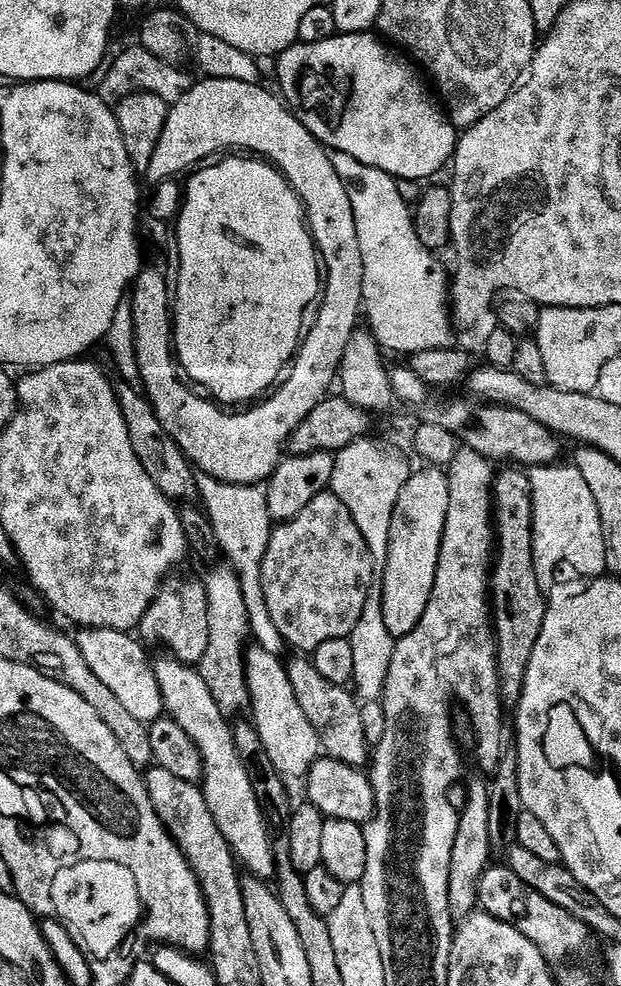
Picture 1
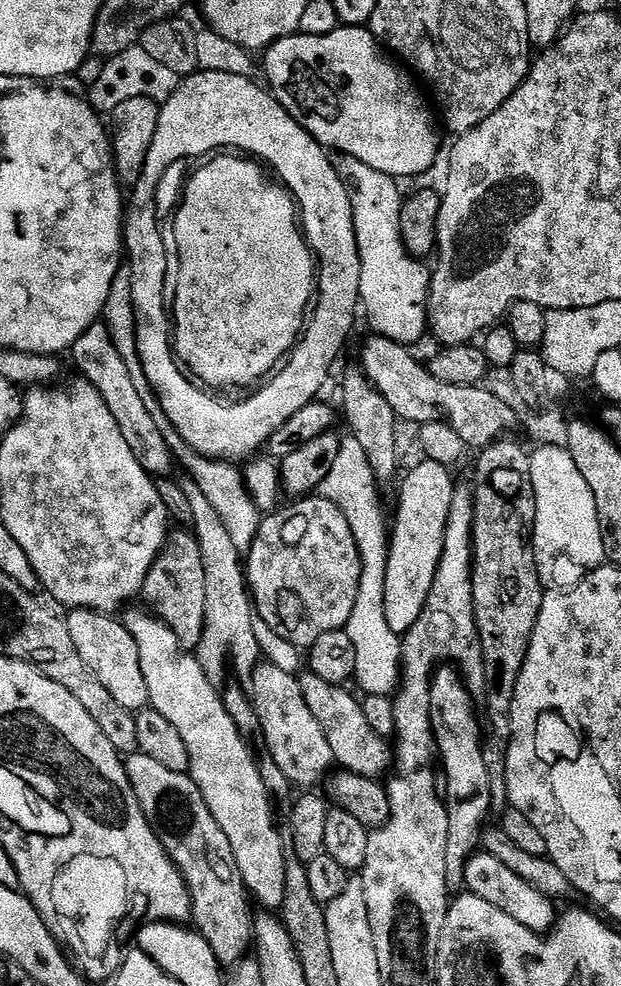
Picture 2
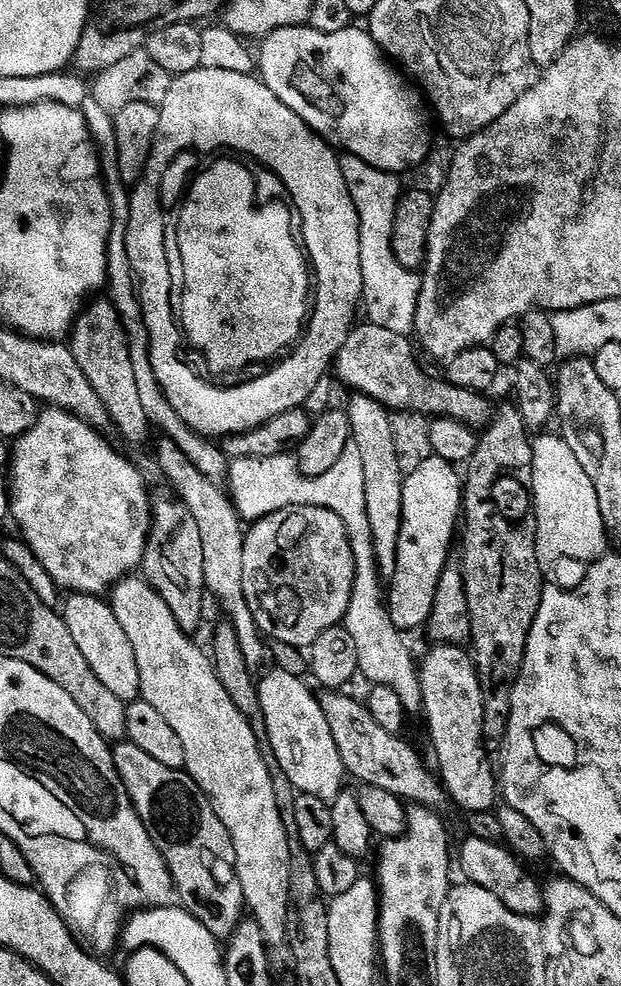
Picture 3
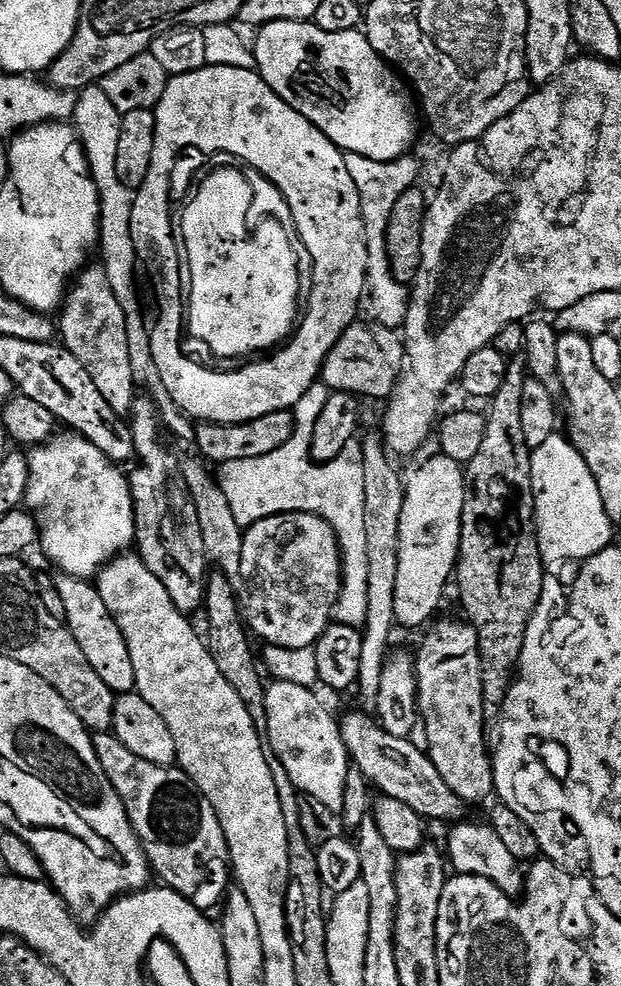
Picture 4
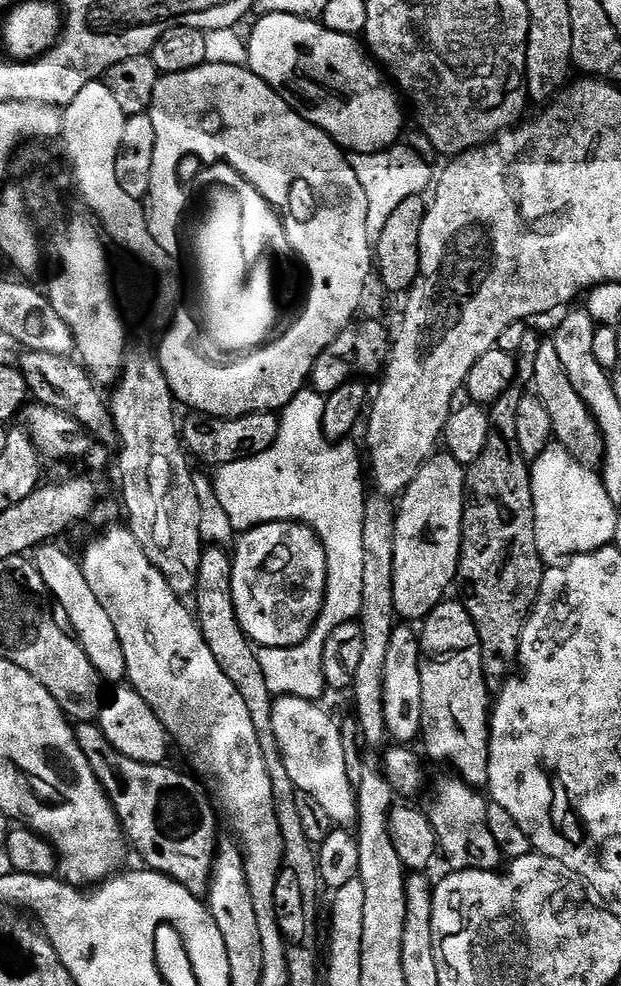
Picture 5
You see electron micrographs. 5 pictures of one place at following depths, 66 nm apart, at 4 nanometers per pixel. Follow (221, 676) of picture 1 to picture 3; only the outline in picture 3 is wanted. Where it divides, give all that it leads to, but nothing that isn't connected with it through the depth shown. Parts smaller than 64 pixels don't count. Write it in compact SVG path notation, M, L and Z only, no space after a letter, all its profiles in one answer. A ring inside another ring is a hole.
M163 438L157 439L154 458L158 466L162 466L163 473L169 479L173 493L183 500L184 505L194 514L194 523L202 534L202 566L204 567L204 586L209 597L216 596L220 608L225 612L227 623L234 626L238 634L238 642L242 646L242 654L250 658L260 648L262 633L254 622L254 614L250 614L250 606L246 606L246 594L242 590L242 550L246 535L240 516L219 483L210 481L198 468L174 446L174 442Z

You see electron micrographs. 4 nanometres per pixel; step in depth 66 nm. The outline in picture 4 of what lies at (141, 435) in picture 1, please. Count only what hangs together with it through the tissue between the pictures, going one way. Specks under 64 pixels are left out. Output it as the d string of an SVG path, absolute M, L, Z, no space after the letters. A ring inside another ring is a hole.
M88 266L75 277L74 283L69 287L62 305L62 311L58 316L58 336L65 348L86 366L86 374L98 386L98 391L106 402L110 402L110 410L114 414L127 417L132 411L132 403L138 398L138 385L134 378L134 370L130 367L130 342L126 339L126 314L122 312L122 305L114 296L114 290L110 288L110 278L106 276L106 270L102 266Z

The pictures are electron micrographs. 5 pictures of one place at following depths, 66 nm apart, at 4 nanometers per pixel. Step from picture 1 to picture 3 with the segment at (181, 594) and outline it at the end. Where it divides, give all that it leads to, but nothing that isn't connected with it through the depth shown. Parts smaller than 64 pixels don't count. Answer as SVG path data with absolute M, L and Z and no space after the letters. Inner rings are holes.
M175 495L152 500L152 525L146 542L142 576L160 595L162 602L170 606L170 614L174 614L174 622L178 622L182 631L189 634L195 633L195 628L204 620L204 600L206 601L204 567L202 566L202 534L198 530L198 525L194 523L194 514L190 514L183 500Z

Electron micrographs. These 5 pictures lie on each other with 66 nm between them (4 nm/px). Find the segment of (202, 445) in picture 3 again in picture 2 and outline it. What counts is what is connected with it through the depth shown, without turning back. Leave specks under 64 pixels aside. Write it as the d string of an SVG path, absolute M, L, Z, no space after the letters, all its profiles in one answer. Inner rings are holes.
M121 270L114 278L114 286L110 290L110 298L104 307L102 320L108 325L110 338L114 338L114 346L118 346L118 354L122 354L122 362L126 362L130 378L138 395L142 397L146 411L150 413L150 418L154 418L158 430L162 430L162 438L166 438L166 446L170 446L173 461L178 462L179 467L181 464L188 471L185 472L187 479L194 481L198 490L202 490L202 494L206 494L210 506L214 506L214 510L218 510L218 518L222 518L222 523L226 525L234 546L238 546L240 553L246 554L252 549L252 543L260 529L262 511L271 511L279 503L278 494L281 495L282 492L279 469L269 459L255 459L246 466L249 467L246 470L245 483L243 474L236 469L239 467L224 460L211 460L208 456L198 454L198 450L194 450L194 446L187 444L182 438L182 434L178 434L178 430L174 430L170 418L166 418L162 406L150 386L150 378L146 378L146 374L142 370L142 358L138 354L138 338L136 337L131 271ZM341 439L334 470L326 474L326 482L318 489L350 522L354 530L354 542L358 542L358 554L362 558L362 582L358 586L358 602L354 602L354 614L350 614L347 631L350 642L354 642L354 654L358 654L355 683L360 683L361 693L370 696L392 696L400 687L400 659L402 658L402 637L390 630L386 623L386 566L390 547L390 520L384 517L380 505L380 492L372 483L376 480L370 470L366 450L358 441ZM368 480L373 484L368 484ZM259 507L263 509L261 512Z

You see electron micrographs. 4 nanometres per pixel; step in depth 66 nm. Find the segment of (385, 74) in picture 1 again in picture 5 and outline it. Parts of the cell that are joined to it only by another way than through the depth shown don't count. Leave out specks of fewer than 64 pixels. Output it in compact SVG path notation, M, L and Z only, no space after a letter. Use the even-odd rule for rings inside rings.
M270 12L259 18L261 20L253 26L252 33L247 33L246 36L247 67L251 68L255 76L268 83L299 116L321 128L329 138L340 145L341 149L349 153L382 152L399 141L396 139L400 136L404 116L400 113L397 89L389 83L385 73L373 63L357 37L334 34L334 30L324 27L323 23L302 16Z

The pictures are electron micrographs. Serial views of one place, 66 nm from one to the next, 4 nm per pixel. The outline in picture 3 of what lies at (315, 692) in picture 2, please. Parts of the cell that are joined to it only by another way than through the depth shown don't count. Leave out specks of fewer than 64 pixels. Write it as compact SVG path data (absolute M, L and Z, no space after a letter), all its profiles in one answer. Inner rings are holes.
M330 690L319 697L322 712L338 745L345 773L349 777L354 776L361 785L388 790L407 803L428 808L438 814L450 808L452 803L443 785L433 773L430 774L417 752L400 736L386 733L365 703L359 703L346 695Z

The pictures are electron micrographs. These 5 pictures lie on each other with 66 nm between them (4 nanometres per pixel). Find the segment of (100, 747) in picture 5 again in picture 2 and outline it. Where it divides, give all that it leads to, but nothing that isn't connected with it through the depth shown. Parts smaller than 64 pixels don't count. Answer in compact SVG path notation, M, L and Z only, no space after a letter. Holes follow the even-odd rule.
M139 750L131 753L124 765L130 786L134 786L134 794L142 806L142 814L146 814L146 822L150 822L154 834L186 882L192 899L190 920L195 931L210 942L210 950L214 950L214 958L218 958L220 965L240 963L254 944L253 905L238 870L234 850L230 850L230 838L226 838L222 826L214 822L214 814L210 814L210 806L206 806L202 790L198 790L188 772L169 770Z

